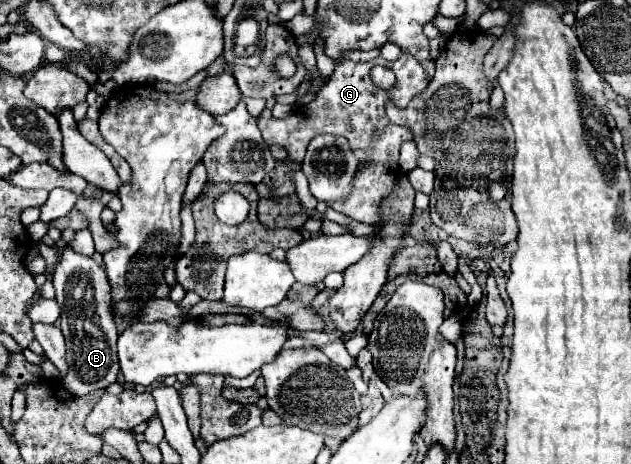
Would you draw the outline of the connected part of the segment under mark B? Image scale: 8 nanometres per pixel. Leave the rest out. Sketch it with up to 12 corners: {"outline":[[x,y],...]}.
{"outline":[[67,248],[53,274],[67,346],[63,386],[117,380],[105,270]]}

